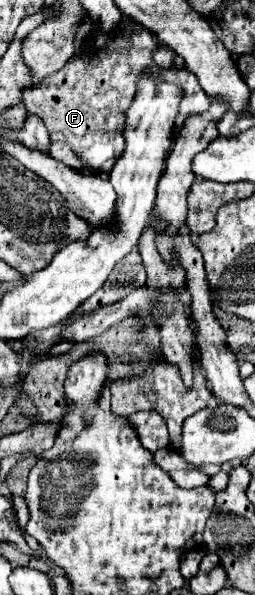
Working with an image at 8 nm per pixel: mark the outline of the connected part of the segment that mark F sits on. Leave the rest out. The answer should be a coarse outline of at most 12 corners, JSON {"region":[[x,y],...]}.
{"region":[[123,20],[23,91],[89,172],[125,150],[125,112],[157,38]]}

